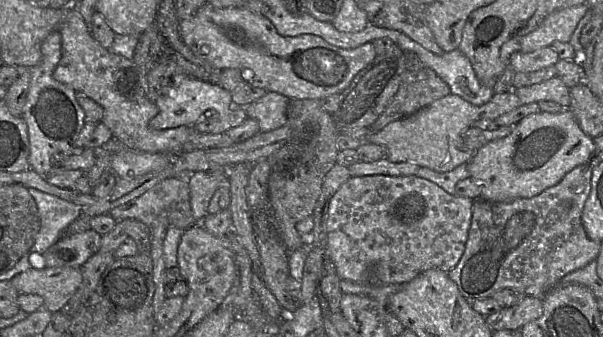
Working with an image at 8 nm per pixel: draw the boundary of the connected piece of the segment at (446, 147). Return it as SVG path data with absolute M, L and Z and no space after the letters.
M513 89L494 94L489 102L481 106L475 106L451 93L408 117L391 122L379 132L371 132L365 142L386 146L387 159L391 162L413 162L436 172L449 172L467 164L475 154L476 150L464 146L462 133L466 129L478 120L495 120L521 105Z

